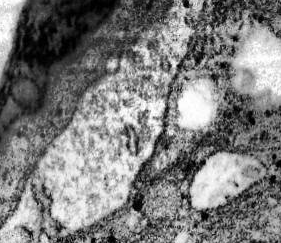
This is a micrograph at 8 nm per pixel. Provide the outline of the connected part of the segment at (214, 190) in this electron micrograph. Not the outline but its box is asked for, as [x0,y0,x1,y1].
[188,150,264,214]

